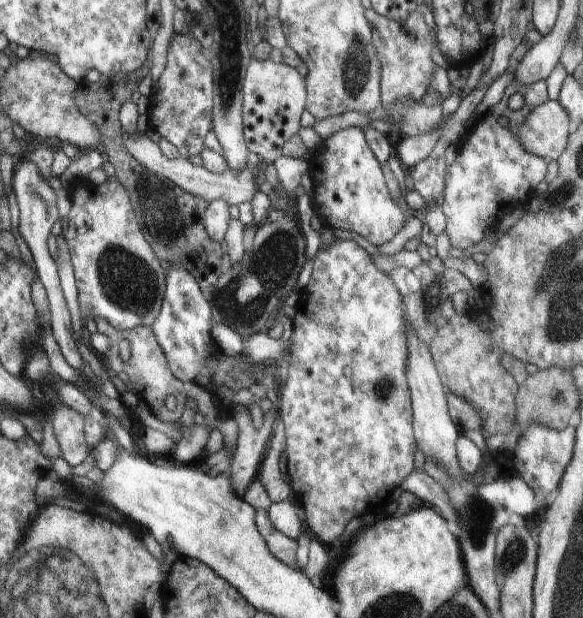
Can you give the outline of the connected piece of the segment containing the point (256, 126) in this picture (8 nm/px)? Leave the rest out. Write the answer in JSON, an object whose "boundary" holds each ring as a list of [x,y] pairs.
{"boundary":[[[252,58],[246,66],[244,82],[242,82],[242,122],[244,122],[244,138],[250,154],[258,154],[264,162],[274,162],[282,156],[282,144],[296,136],[300,128],[300,114],[306,110],[308,90],[306,80],[298,74],[296,68],[288,64],[276,64],[272,60],[256,60]]]}

